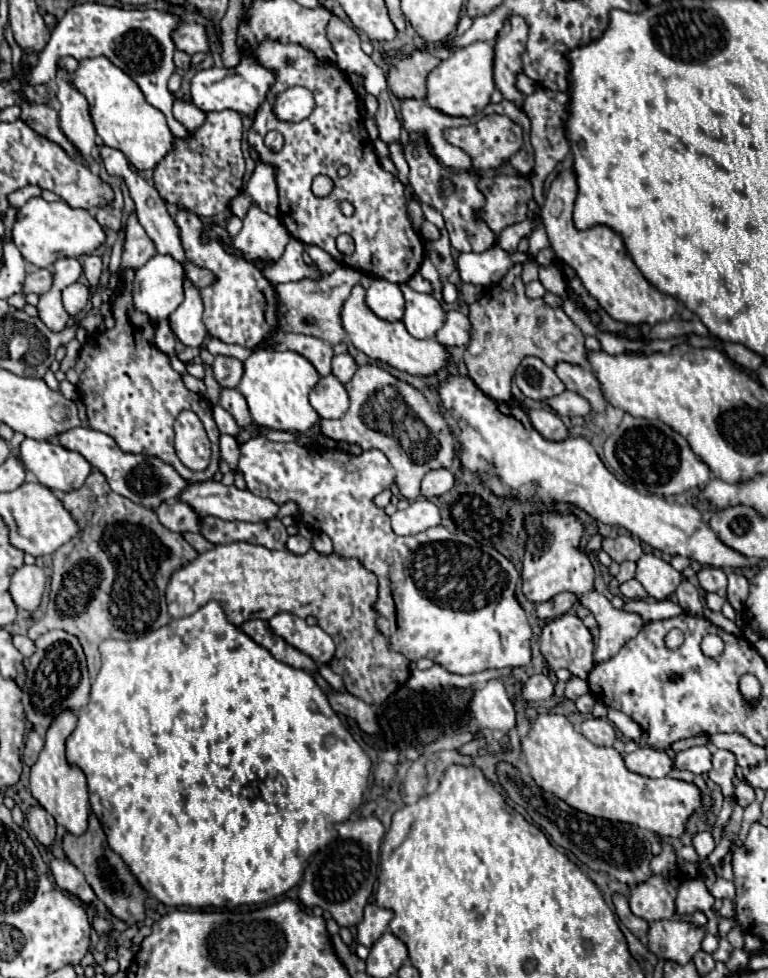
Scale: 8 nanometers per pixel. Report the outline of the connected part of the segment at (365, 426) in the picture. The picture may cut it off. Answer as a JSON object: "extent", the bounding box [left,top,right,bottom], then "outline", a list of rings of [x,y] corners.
{"extent":[319,366,453,500],"outline":[[[361,366],[355,376],[345,384],[349,390],[351,406],[341,420],[319,420],[321,432],[339,442],[359,442],[363,450],[379,448],[385,452],[389,462],[395,468],[395,484],[407,500],[419,496],[419,484],[423,476],[435,468],[449,468],[453,460],[453,436],[447,428],[447,442],[437,442],[433,434],[419,416],[411,410],[411,402],[425,402],[423,394],[409,386],[407,382],[395,380],[389,372],[379,366]]]}

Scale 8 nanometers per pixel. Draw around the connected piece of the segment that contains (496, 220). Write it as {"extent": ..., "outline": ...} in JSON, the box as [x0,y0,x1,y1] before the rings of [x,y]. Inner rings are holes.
{"extent":[475,176,533,234],"outline":[[[481,176],[479,190],[485,194],[485,204],[475,216],[483,220],[495,234],[505,226],[521,222],[527,212],[527,200],[533,196],[529,178],[523,176]]]}

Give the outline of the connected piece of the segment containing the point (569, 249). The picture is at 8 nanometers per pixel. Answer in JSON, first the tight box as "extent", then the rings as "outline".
{"extent":[541,170,677,324],"outline":[[[573,170],[561,172],[553,180],[551,190],[541,208],[543,226],[549,236],[549,244],[555,250],[559,262],[571,266],[581,278],[585,290],[597,300],[597,304],[617,322],[623,324],[657,324],[667,322],[677,312],[677,300],[661,294],[653,284],[649,284],[635,262],[631,260],[623,240],[607,226],[593,226],[589,230],[577,230],[573,226],[573,202],[577,196],[577,184]]]}

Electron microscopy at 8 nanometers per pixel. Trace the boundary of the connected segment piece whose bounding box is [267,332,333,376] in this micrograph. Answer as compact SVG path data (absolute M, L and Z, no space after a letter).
M275 332L269 340L269 346L275 350L293 350L305 356L321 376L331 374L331 358L333 358L333 348L313 336L305 334L287 334L287 332Z

